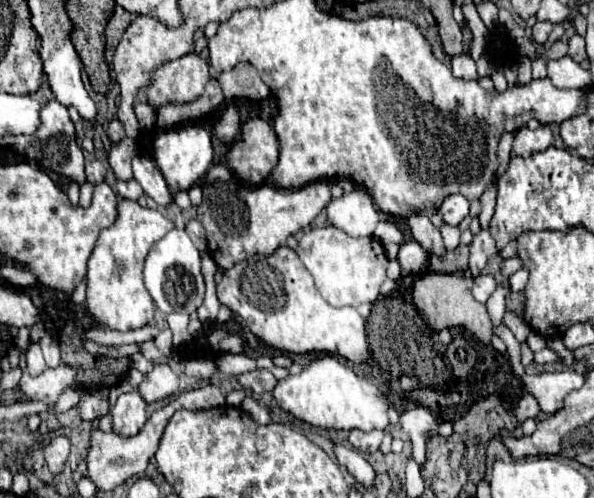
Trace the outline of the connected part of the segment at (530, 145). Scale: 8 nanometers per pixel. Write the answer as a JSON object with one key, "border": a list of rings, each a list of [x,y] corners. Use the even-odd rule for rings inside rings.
{"border":[[[541,125],[541,127],[535,129],[535,131],[521,127],[521,129],[515,133],[513,155],[529,157],[531,153],[545,151],[545,149],[551,147],[553,143],[555,143],[555,135],[553,135],[553,131],[551,131],[549,125]]]}

